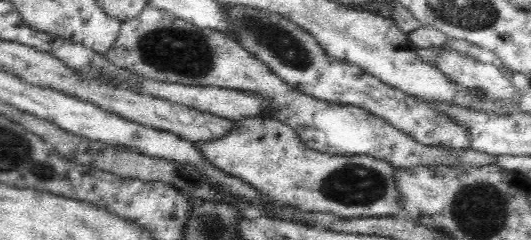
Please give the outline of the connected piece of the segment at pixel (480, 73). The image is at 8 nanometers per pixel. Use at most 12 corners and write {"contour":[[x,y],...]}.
{"contour":[[439,50],[433,63],[452,82],[479,88],[495,100],[511,96],[494,64],[456,50]]}

